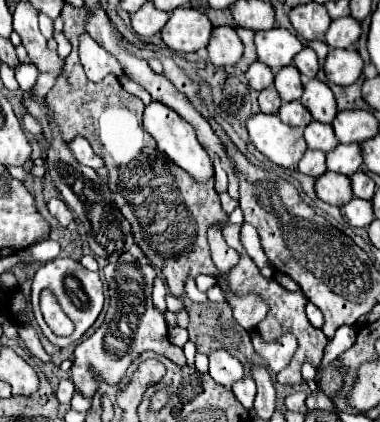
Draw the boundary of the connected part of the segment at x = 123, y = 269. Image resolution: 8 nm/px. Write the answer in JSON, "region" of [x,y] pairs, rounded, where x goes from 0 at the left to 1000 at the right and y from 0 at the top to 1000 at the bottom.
{"region":[[[326,600],[274,633],[274,661],[289,694],[289,732],[268,775],[205,813],[195,832],[195,865],[184,874],[184,893],[216,936],[247,941],[258,931],[263,903],[316,917],[332,893],[332,874],[379,832],[411,832],[474,870],[489,865],[484,832],[442,808],[442,770],[432,761],[432,746],[400,723],[405,656],[411,647],[400,628],[363,618],[347,600]]]}

